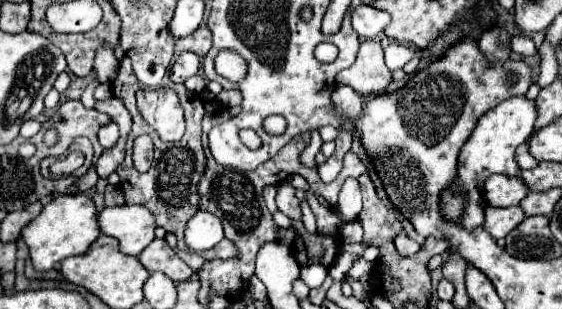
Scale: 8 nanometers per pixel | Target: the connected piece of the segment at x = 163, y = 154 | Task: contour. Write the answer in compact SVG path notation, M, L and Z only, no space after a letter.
M167 75L163 79L163 85L169 85L171 89L175 89L175 93L179 95L181 107L185 111L185 135L179 143L171 143L169 147L155 147L155 161L151 165L149 171L139 173L133 167L132 146L133 140L129 139L125 148L126 156L117 167L117 173L121 177L121 191L125 195L125 203L127 205L143 205L151 211L151 215L155 217L155 223L159 227L163 227L165 231L173 233L177 237L177 247L180 250L189 251L184 239L185 223L191 215L195 215L197 207L199 207L199 195L197 195L197 183L205 171L205 153L201 147L201 119L205 115L203 109L203 99L197 93L191 93L189 89L185 89L185 85L177 85L173 83Z

